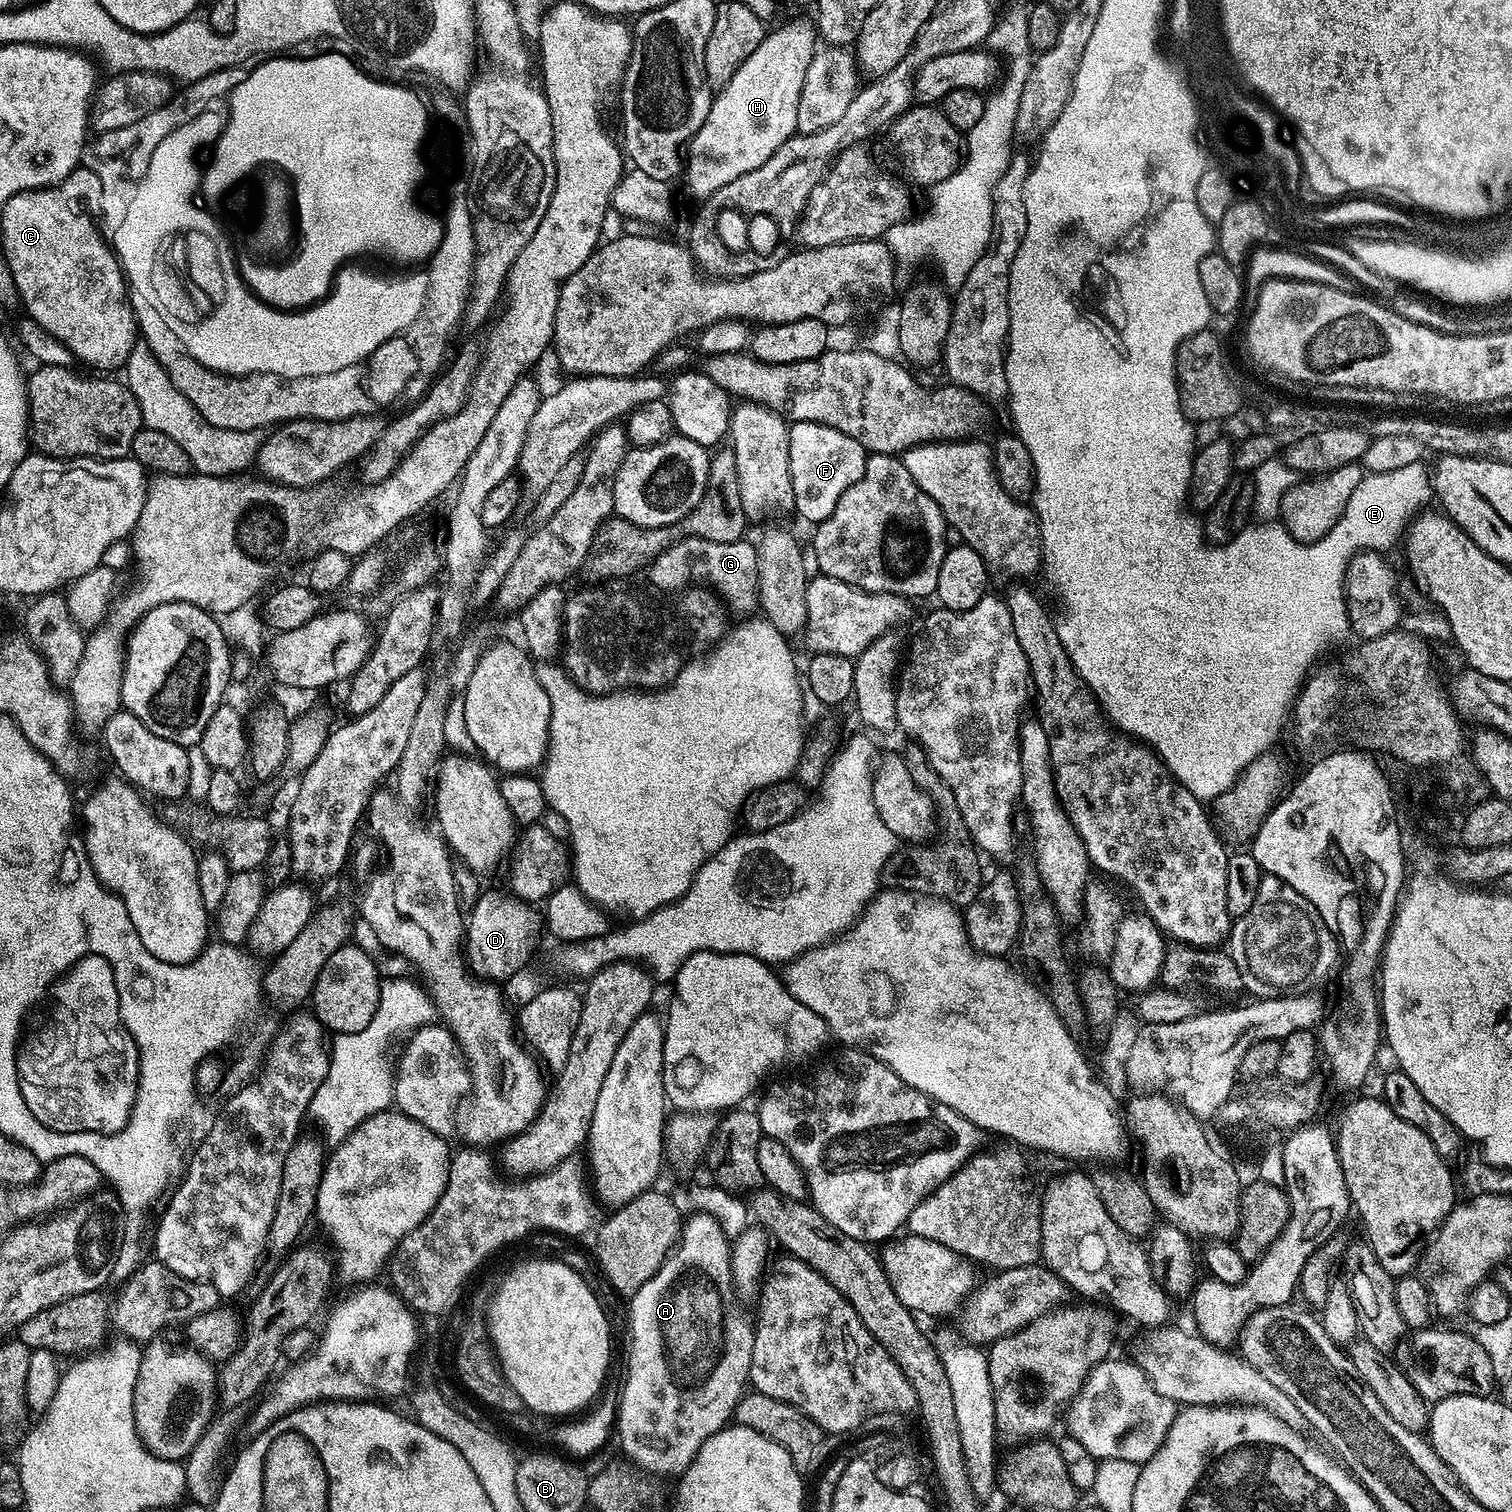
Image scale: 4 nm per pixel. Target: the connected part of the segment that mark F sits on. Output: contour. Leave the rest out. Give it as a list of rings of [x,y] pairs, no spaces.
[[[814,422],[793,423],[790,428],[790,435],[792,437],[790,474],[794,478],[792,490],[794,508],[800,511],[802,519],[809,520],[809,525],[815,526],[821,520],[830,518],[830,514],[834,514],[834,506],[838,502],[838,498],[842,498],[844,491],[850,486],[854,486],[854,482],[858,482],[858,478],[862,478],[866,453],[861,444],[854,442],[854,438],[842,434],[837,428],[822,426]]]

